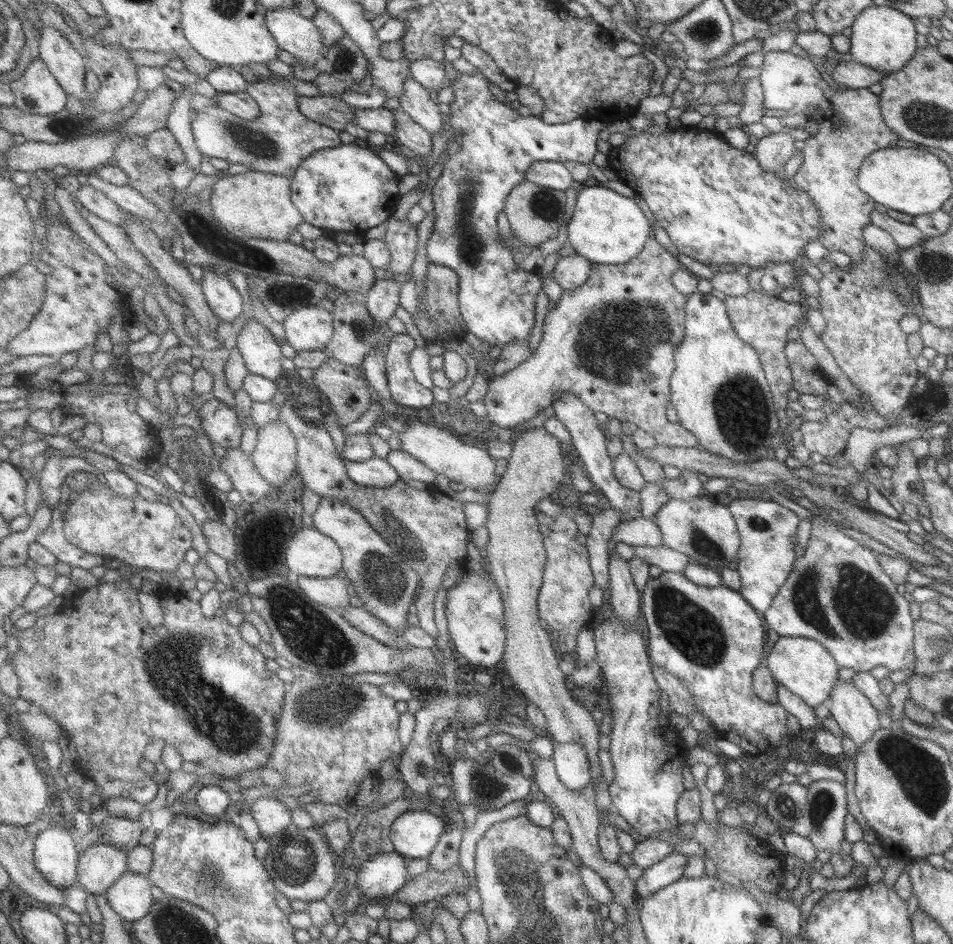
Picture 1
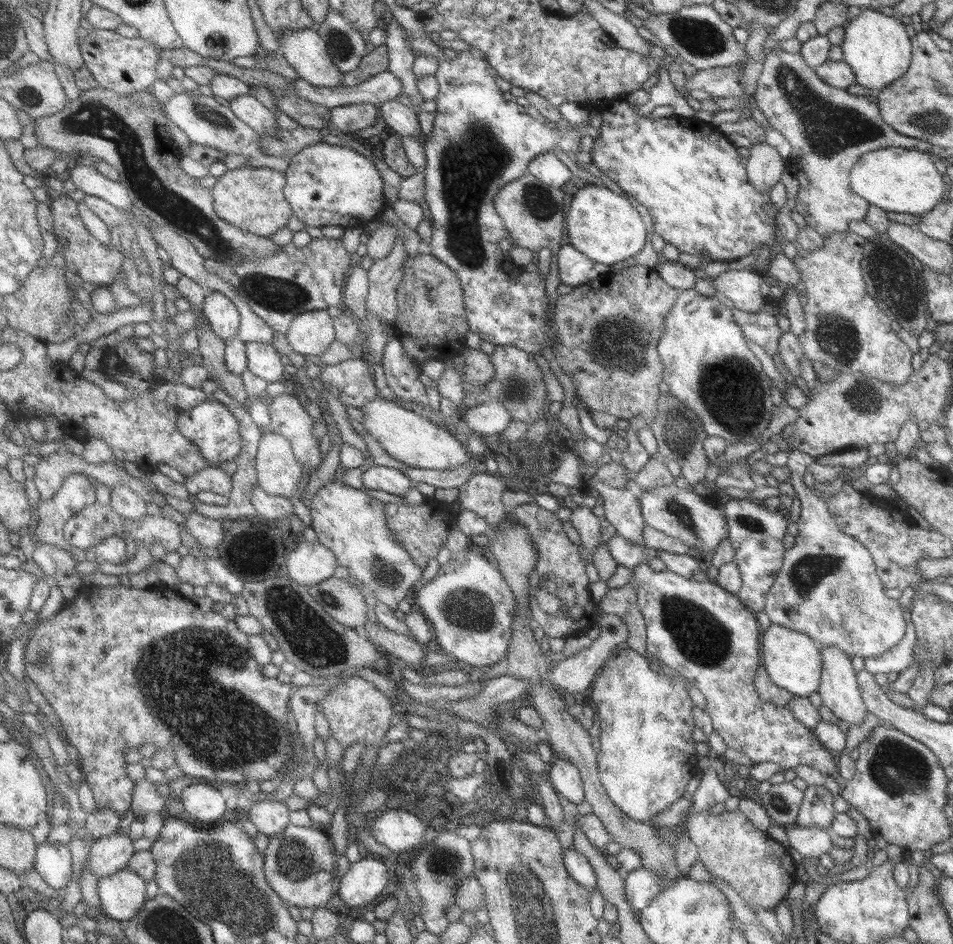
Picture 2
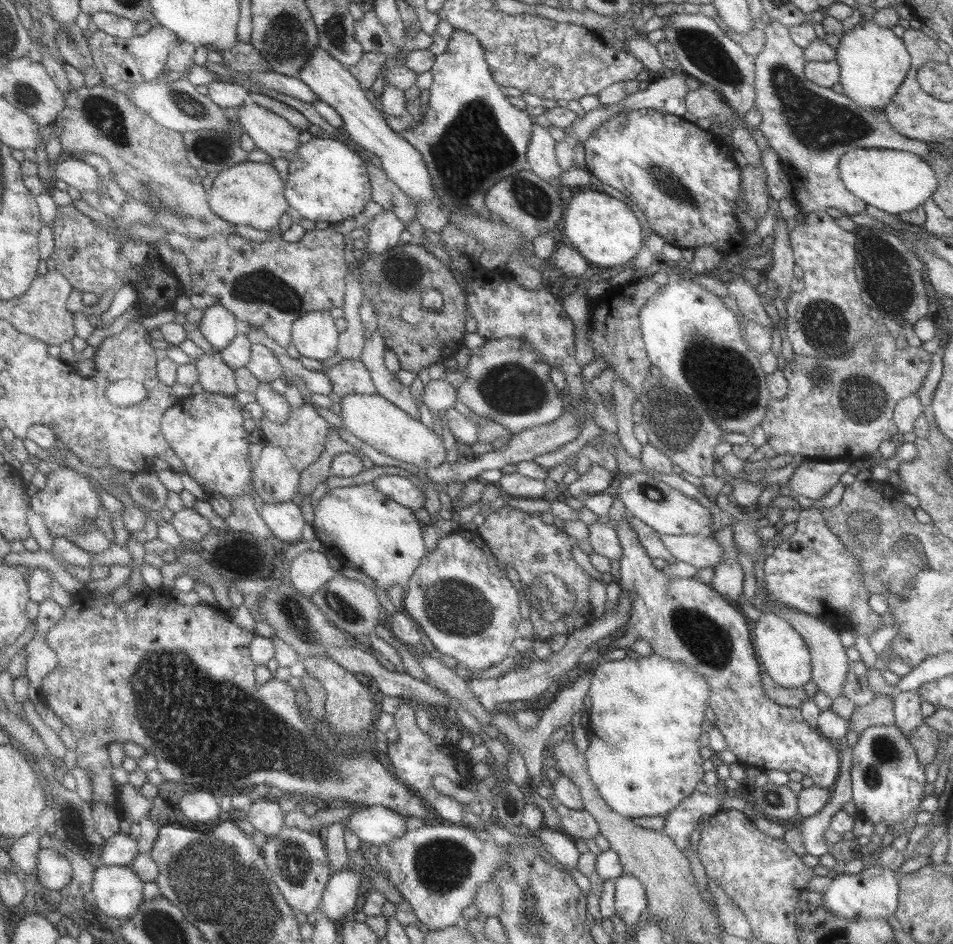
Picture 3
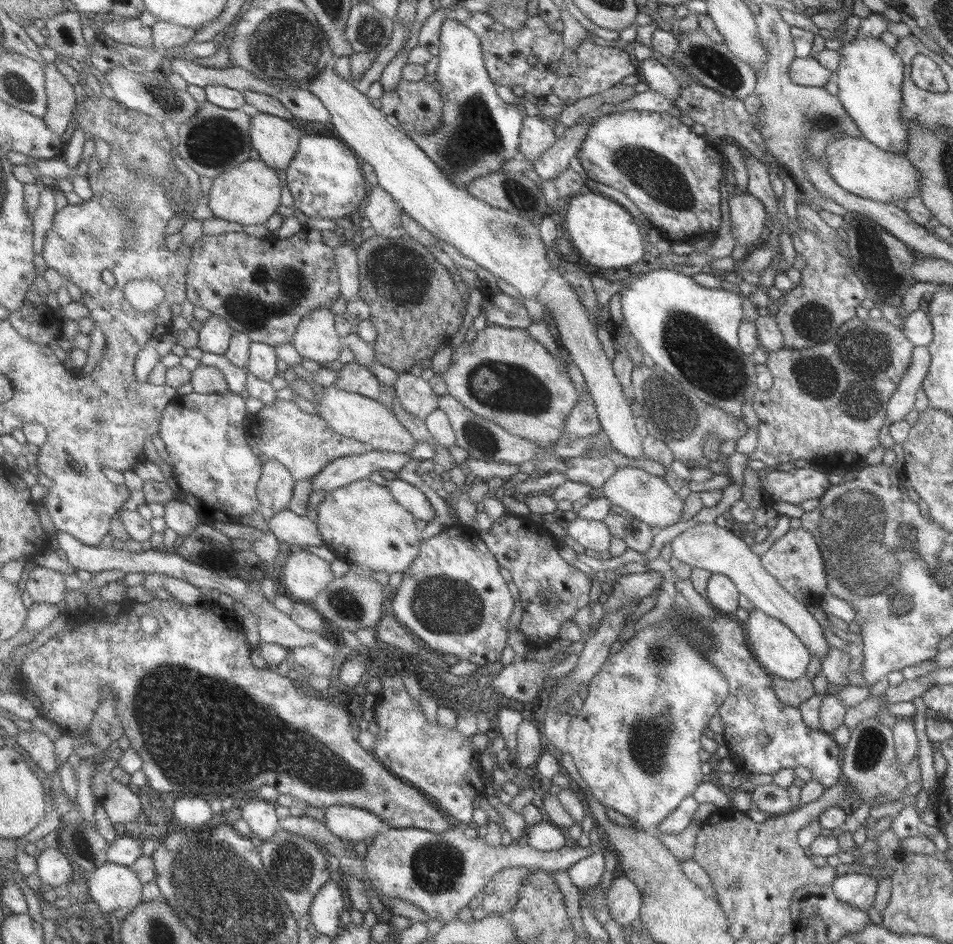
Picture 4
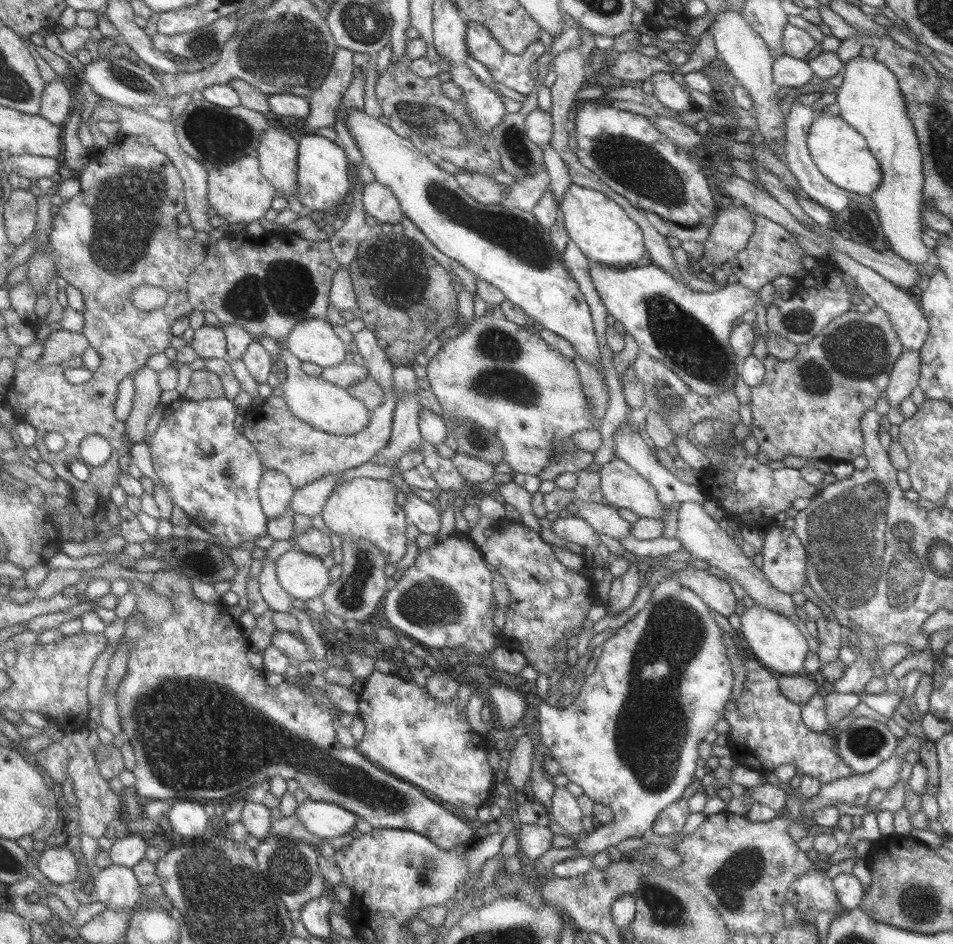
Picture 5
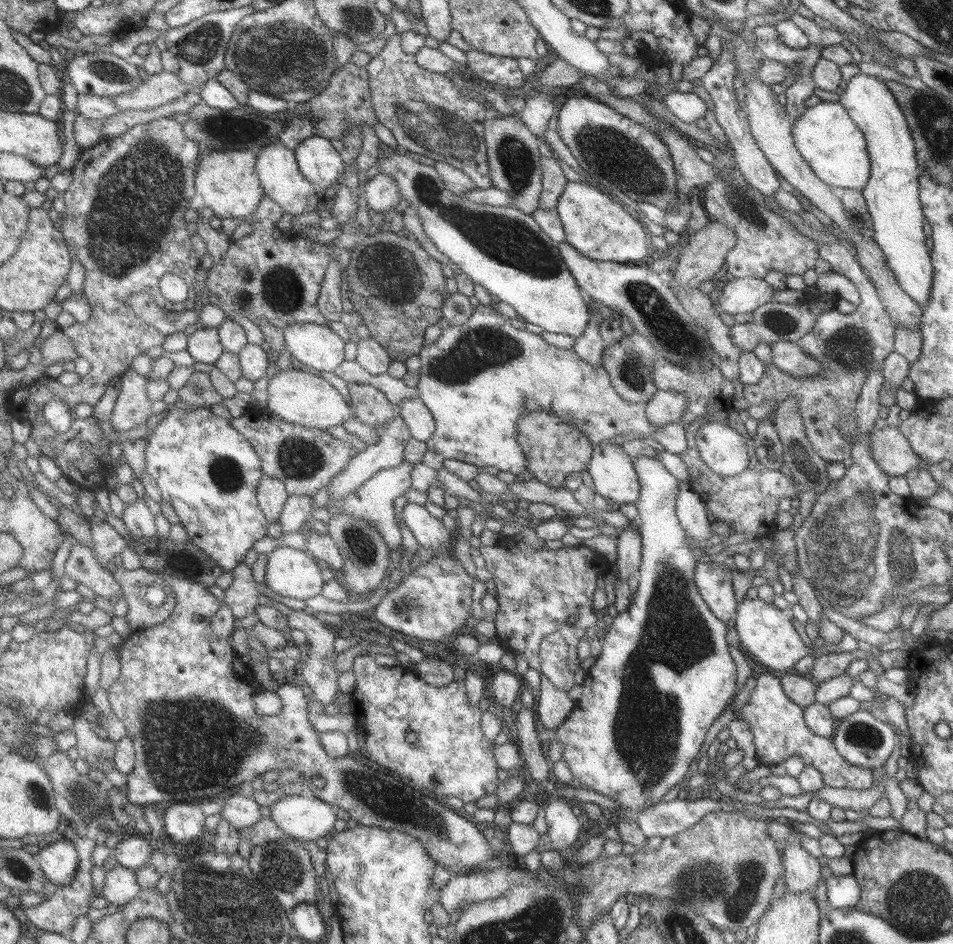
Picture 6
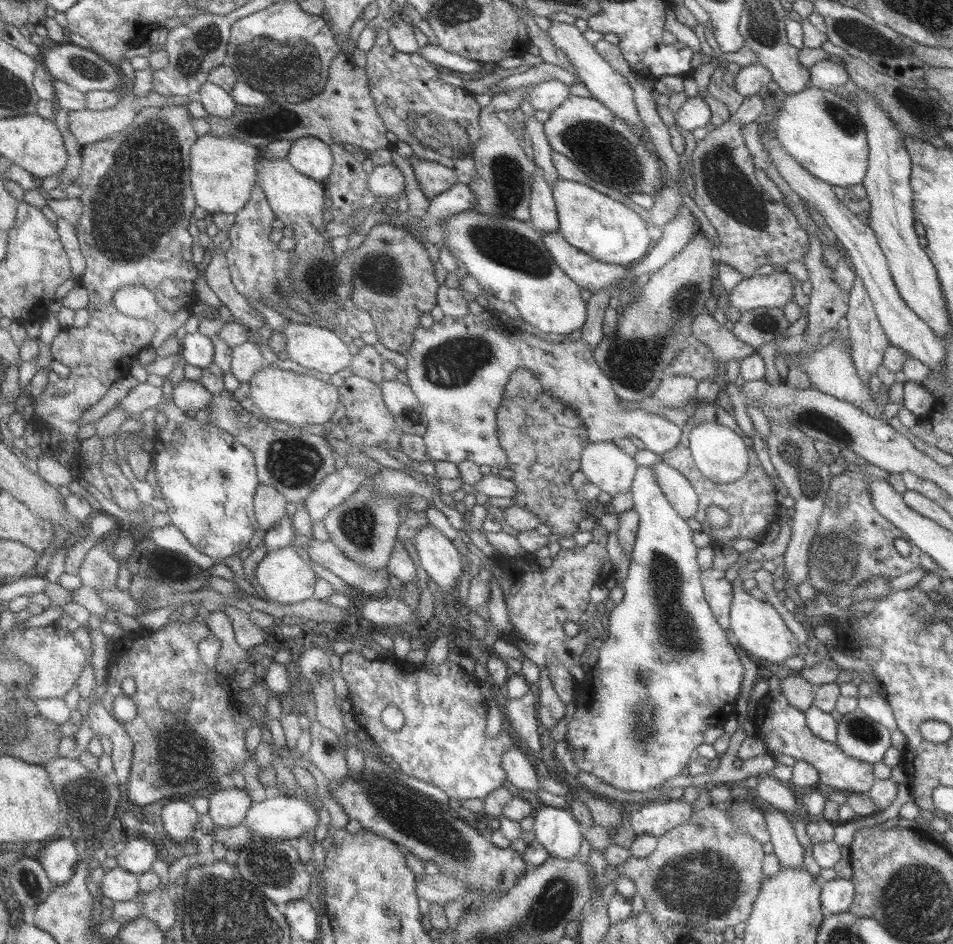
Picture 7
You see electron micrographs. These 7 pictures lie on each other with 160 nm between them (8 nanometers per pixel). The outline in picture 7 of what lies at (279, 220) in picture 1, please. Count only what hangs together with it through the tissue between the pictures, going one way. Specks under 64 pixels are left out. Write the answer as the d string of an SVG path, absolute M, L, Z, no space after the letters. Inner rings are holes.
M209 132L199 136L193 145L190 168L197 207L205 209L209 214L237 215L245 209L257 183L260 154L259 148L232 136L217 136Z

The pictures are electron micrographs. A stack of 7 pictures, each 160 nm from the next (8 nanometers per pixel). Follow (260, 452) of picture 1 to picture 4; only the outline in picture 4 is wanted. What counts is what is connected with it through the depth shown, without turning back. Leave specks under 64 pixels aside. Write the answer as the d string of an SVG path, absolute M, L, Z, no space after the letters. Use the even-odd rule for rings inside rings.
M265 460L262 477L258 484L261 512L266 522L289 508L296 488L296 477L281 461Z

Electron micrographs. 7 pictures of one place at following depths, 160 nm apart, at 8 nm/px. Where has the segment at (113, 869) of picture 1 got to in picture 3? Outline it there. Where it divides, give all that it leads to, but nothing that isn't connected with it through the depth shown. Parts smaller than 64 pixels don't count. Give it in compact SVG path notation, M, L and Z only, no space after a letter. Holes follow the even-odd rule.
M119 832L105 841L101 860L102 864L107 866L131 867L140 853L138 841Z

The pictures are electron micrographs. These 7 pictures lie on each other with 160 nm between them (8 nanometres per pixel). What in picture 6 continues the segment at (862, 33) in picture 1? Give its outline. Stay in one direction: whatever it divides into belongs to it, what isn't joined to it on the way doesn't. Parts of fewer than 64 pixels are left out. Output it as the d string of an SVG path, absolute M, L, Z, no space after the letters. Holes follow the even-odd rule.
M860 72L849 78L840 94L838 103L845 108L847 116L861 131L865 139L869 177L860 192L873 226L873 243L882 252L884 262L895 277L899 289L922 309L929 298L929 292L931 292L932 266L929 249L924 244L925 238L922 232L924 218L918 200L918 179L921 167L915 157L914 140L910 135L905 117L894 99L893 93L885 86L885 83L877 77Z

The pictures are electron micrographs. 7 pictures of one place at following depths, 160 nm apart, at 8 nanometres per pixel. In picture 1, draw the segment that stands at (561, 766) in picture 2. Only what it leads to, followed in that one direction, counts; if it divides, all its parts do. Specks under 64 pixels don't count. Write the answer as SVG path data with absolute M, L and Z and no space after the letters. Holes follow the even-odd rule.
M562 742L553 746L553 761L557 780L571 790L579 792L589 787L589 763L581 743Z

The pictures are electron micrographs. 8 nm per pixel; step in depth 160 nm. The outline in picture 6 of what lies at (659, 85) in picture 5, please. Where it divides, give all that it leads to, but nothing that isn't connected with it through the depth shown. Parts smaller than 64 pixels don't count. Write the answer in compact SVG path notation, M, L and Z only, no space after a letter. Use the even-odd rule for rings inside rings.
M671 90L661 99L675 118L686 123L694 123L697 118L703 118L706 112L703 100L691 92Z

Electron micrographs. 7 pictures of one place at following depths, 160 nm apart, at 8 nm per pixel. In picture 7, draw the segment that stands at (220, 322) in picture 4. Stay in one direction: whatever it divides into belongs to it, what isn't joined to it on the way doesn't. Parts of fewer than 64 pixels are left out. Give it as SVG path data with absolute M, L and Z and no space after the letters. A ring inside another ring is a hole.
M195 330L194 333L187 333L180 344L179 352L183 354L184 360L191 366L197 366L203 370L214 363L216 344L213 336L205 336Z

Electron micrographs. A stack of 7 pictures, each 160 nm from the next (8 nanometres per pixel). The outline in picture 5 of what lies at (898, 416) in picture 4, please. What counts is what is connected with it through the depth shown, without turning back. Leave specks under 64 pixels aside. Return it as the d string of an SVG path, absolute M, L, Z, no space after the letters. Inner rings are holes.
M903 350L892 366L885 391L889 408L897 409L917 386L920 356L917 351Z

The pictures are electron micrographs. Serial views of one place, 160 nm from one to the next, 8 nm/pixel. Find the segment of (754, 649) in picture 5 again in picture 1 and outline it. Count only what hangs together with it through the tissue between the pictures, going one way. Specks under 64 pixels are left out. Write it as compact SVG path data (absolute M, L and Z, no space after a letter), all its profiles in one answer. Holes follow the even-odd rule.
M779 637L768 653L765 666L776 684L781 684L811 709L826 703L839 670L821 644L800 637Z

